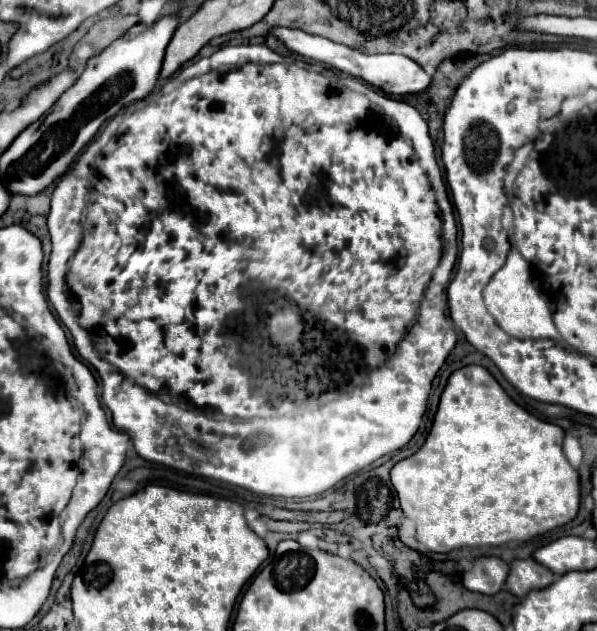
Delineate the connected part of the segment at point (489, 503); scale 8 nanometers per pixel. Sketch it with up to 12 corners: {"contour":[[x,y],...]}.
{"contour":[[453,372],[391,470],[417,540],[525,542],[579,512],[565,430]]}

